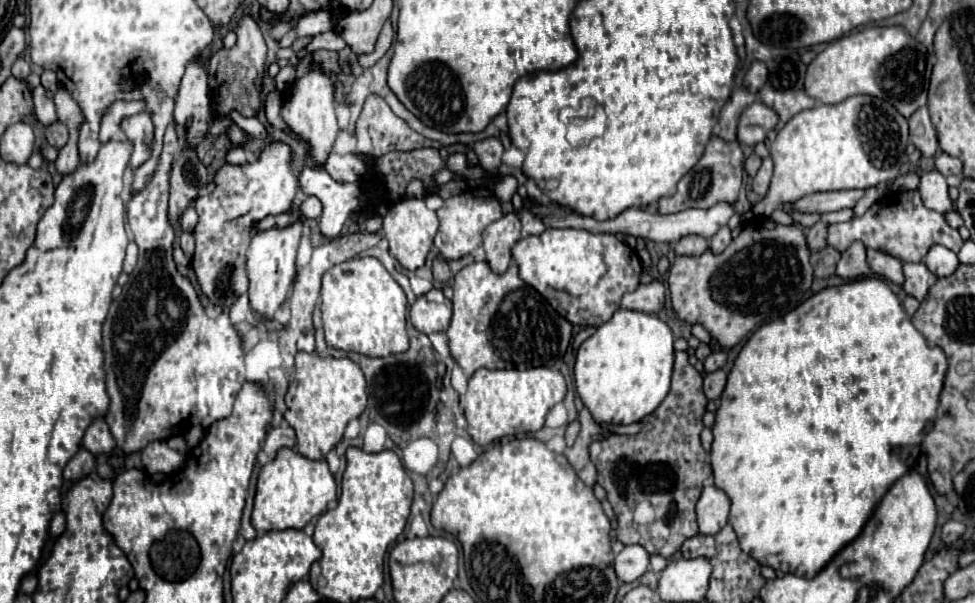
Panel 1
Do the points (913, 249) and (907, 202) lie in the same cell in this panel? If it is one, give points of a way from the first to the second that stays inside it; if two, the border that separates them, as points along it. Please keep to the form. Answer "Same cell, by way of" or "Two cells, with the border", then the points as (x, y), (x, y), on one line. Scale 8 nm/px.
Same cell, by way of (912, 249), (909, 229)

